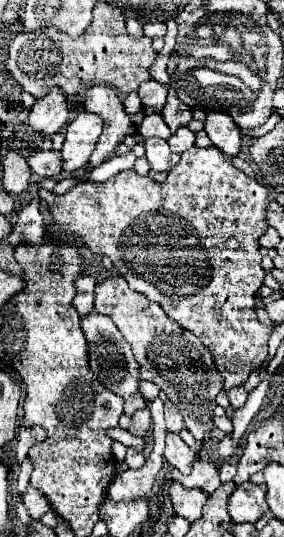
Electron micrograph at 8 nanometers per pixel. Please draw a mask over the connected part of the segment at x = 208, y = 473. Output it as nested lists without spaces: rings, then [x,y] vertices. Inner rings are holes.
[[[196,455],[194,469],[190,475],[182,475],[180,471],[172,473],[174,481],[180,481],[186,489],[202,489],[206,495],[212,495],[220,487],[218,465],[210,455]]]

